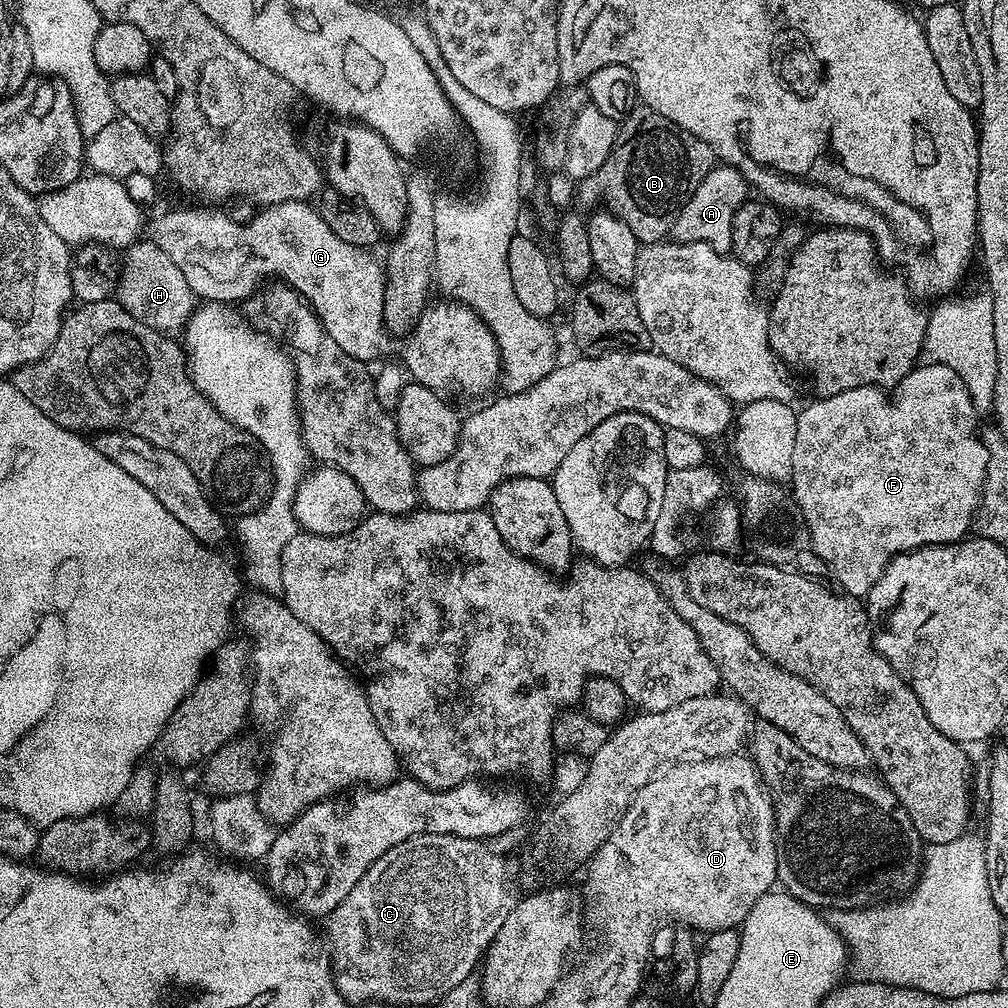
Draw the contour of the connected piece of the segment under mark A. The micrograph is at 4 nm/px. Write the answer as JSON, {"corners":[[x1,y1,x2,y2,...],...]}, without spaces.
{"corners":[[727,166,713,167,712,172,706,174,706,178,698,186,698,190,694,190,691,198,681,206,671,235,685,244,700,242,709,244,716,252,731,253,732,231,738,221,736,211,749,199,750,185,739,170]]}

